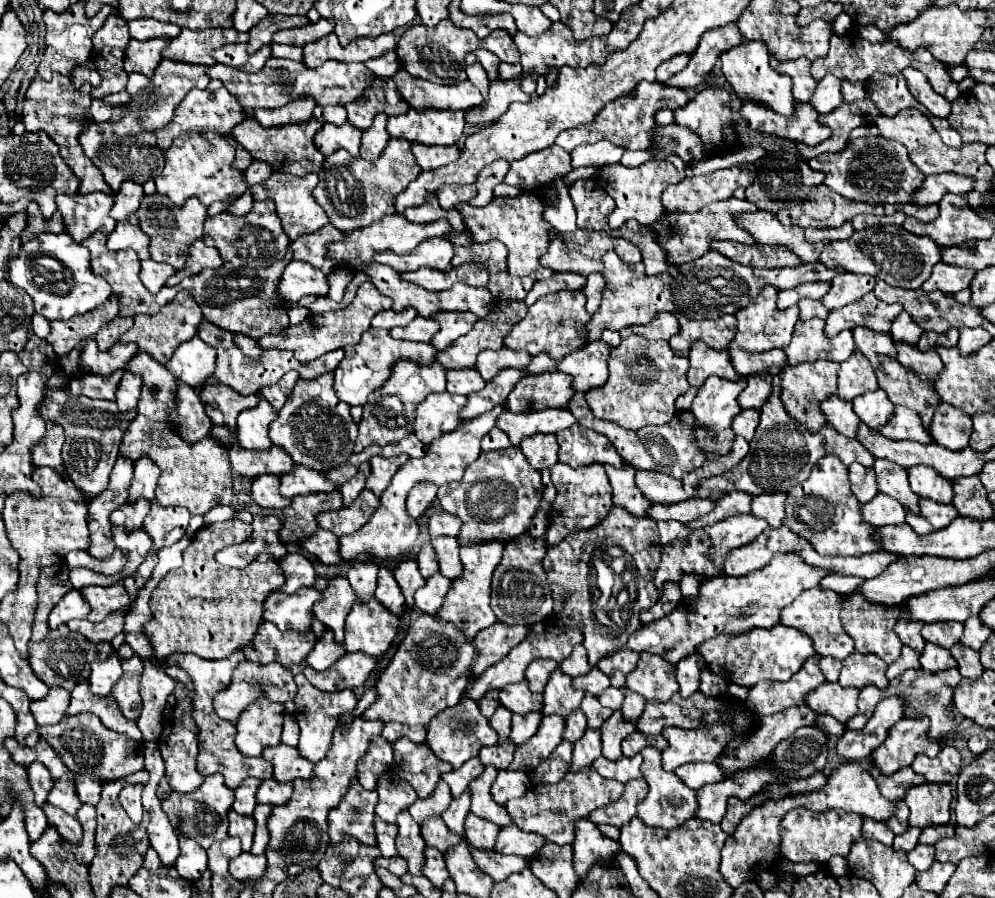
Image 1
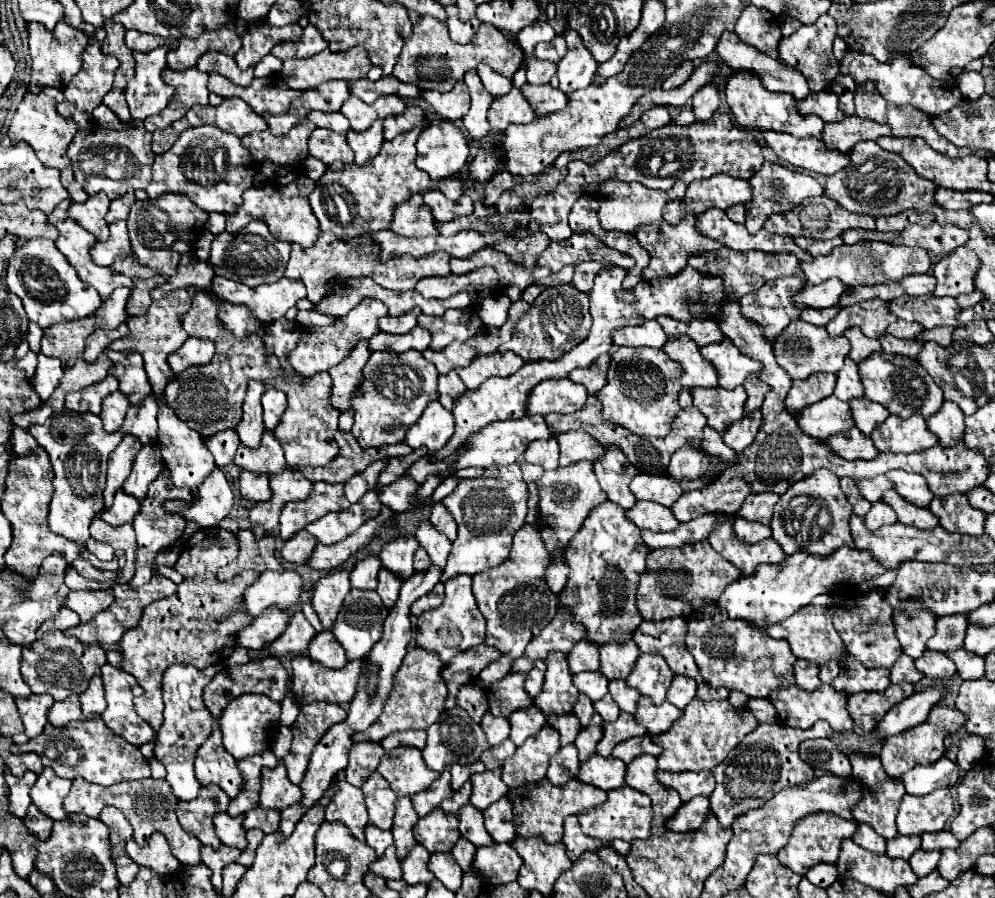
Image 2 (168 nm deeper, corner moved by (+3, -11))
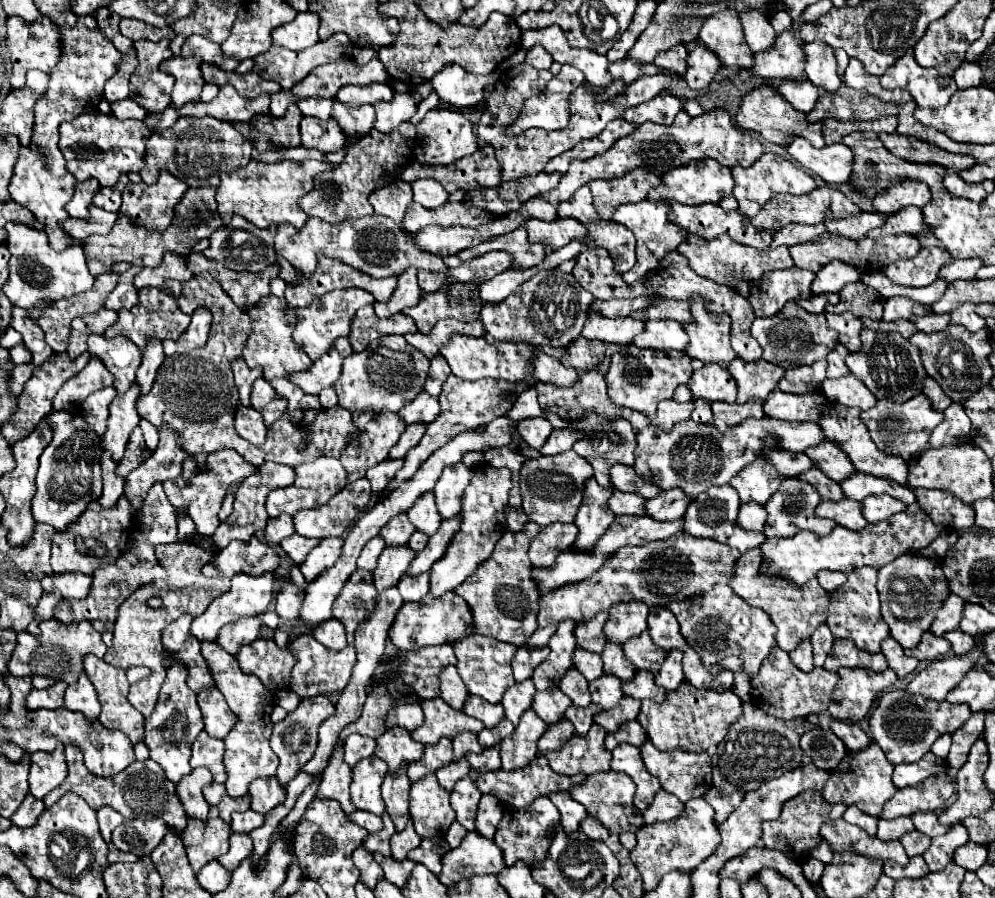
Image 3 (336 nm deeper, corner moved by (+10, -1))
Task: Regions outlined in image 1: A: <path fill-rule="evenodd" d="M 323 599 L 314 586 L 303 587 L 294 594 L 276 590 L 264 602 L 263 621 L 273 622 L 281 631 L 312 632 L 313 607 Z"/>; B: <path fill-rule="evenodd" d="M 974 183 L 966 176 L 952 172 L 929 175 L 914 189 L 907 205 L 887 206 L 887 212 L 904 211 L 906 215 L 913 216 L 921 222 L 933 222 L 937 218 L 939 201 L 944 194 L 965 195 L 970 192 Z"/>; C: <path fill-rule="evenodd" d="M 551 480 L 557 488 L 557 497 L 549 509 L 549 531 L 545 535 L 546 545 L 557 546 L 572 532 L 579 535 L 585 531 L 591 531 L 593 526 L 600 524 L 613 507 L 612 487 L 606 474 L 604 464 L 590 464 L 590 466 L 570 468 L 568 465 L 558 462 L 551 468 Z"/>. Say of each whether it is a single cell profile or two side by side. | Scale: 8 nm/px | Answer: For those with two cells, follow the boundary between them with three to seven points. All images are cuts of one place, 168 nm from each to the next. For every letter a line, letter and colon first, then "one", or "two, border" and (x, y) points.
A: one
B: two, border (910, 203), (924, 204), (937, 203)
C: one

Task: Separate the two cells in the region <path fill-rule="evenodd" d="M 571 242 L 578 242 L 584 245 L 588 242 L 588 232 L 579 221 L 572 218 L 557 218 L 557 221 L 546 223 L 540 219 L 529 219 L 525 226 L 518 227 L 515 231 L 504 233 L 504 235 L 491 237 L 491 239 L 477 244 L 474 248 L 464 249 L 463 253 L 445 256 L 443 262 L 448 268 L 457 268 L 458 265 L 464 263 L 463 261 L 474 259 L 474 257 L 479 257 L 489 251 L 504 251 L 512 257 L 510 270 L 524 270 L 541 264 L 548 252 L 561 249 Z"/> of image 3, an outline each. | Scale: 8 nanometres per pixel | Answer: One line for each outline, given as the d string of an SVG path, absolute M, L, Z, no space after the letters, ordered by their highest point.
M557 218L557 221L546 223L540 219L529 219L525 223L530 244L540 244L547 252L561 249L571 242L586 245L588 232L583 224L572 218Z
M525 226L518 227L515 231L504 233L482 241L474 248L464 249L463 253L454 253L454 256L445 256L443 262L448 268L457 268L463 261L474 259L489 251L504 251L512 257L510 270L524 270L541 264L548 254L540 244L530 244L528 231Z

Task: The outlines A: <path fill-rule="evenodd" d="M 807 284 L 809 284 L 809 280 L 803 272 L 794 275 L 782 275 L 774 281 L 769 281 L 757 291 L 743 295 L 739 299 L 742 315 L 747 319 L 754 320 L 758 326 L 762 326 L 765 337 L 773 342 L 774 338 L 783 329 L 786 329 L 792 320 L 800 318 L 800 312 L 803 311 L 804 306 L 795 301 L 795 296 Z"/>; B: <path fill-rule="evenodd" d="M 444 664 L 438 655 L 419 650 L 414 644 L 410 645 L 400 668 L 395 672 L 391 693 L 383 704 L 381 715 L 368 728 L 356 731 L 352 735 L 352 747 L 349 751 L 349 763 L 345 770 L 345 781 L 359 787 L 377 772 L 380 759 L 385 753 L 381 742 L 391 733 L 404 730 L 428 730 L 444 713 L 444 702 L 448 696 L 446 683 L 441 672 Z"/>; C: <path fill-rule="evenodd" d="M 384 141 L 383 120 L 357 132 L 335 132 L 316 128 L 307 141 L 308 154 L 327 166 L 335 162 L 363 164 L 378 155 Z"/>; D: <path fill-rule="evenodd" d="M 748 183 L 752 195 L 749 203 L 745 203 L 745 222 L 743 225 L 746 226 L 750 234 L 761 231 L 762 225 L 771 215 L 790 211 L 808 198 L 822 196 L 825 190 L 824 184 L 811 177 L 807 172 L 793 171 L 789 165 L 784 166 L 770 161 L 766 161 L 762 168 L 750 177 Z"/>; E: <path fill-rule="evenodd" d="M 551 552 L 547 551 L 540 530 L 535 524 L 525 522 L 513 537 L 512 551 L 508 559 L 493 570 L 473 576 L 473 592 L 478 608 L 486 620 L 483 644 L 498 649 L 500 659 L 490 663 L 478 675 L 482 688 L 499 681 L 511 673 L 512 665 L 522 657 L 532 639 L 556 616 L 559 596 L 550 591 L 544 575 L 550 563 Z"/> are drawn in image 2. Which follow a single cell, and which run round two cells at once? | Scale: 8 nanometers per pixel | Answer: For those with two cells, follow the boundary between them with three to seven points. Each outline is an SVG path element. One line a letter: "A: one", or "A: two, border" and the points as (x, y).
A: one
B: two, border (380, 743), (362, 741), (353, 744)
C: two, border (347, 132), (346, 142), (353, 153), (353, 161)
D: one
E: one

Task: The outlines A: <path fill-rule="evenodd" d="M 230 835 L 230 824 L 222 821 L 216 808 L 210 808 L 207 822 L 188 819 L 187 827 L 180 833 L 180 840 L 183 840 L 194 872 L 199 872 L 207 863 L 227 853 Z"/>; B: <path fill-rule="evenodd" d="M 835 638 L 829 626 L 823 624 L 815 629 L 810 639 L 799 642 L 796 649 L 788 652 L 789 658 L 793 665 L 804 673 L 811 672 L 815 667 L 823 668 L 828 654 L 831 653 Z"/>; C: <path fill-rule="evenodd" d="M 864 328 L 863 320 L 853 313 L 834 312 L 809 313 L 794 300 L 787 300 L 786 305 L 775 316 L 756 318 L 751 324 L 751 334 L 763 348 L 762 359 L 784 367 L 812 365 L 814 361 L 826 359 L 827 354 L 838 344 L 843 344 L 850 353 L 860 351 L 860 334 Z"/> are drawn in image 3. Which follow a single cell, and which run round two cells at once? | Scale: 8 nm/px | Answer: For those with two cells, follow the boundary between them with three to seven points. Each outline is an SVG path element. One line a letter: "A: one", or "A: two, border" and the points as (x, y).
A: one
B: two, border (810, 639), (813, 664), (815, 666)
C: two, border (826, 312), (826, 324), (838, 334), (838, 341), (840, 343)

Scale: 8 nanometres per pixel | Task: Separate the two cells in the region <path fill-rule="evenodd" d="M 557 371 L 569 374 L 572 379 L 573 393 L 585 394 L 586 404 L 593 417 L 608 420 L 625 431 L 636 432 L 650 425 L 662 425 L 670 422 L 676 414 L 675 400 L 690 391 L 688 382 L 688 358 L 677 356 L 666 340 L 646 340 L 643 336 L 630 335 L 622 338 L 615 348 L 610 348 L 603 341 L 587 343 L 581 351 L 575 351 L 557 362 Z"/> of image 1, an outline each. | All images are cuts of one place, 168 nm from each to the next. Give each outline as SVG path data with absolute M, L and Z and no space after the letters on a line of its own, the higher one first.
M638 335L622 338L618 346L609 349L606 367L608 367L609 372L607 382L600 388L585 393L586 404L589 406L593 417L599 420L608 420L609 423L617 424L625 431L636 432L643 427L670 422L676 414L675 400L681 393L691 389L687 378L688 358L677 356L671 350L669 341L663 339L646 340L643 336Z
M603 341L587 343L581 351L575 351L557 362L557 371L569 374L573 393L593 391L607 382L609 377L606 357L609 345Z

